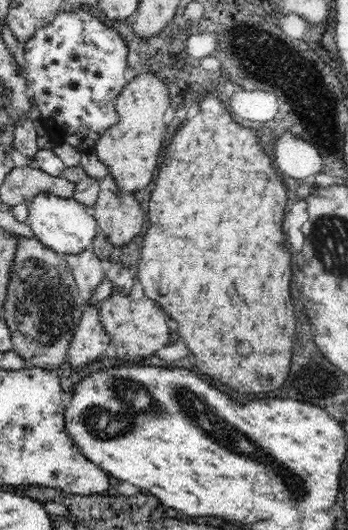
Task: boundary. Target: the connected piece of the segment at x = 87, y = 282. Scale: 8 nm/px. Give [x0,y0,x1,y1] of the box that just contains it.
[63,250,106,301]

